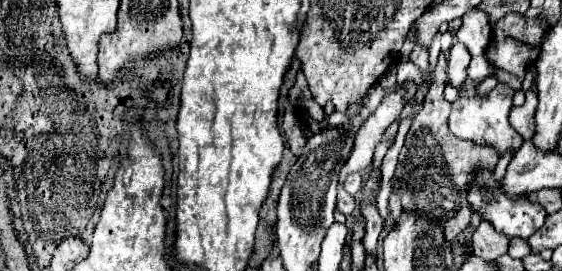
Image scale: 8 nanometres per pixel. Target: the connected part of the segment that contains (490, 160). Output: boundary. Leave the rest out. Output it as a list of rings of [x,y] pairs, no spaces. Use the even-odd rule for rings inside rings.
[[[440,53],[438,63],[434,67],[434,81],[426,95],[424,107],[414,117],[414,123],[400,151],[392,187],[400,195],[404,209],[416,207],[418,215],[422,215],[422,211],[430,211],[430,215],[434,215],[434,219],[438,219],[444,225],[446,241],[452,241],[460,231],[468,227],[472,219],[472,211],[466,203],[466,183],[470,183],[474,167],[494,169],[498,163],[498,155],[494,155],[490,147],[478,147],[466,143],[464,139],[458,139],[450,133],[448,129],[450,103],[444,99],[444,87],[448,83],[446,67],[448,67],[446,55]]]

